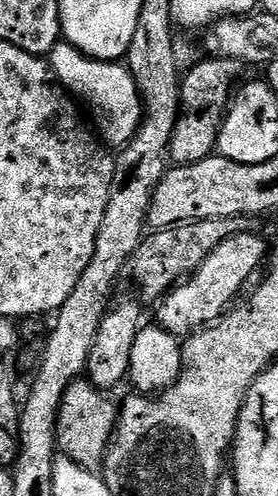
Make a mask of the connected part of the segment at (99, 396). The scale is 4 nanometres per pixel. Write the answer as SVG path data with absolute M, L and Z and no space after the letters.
M88 378L73 380L68 390L64 390L56 418L58 451L81 468L94 470L105 461L114 427L118 425L118 408L106 396L109 395Z

